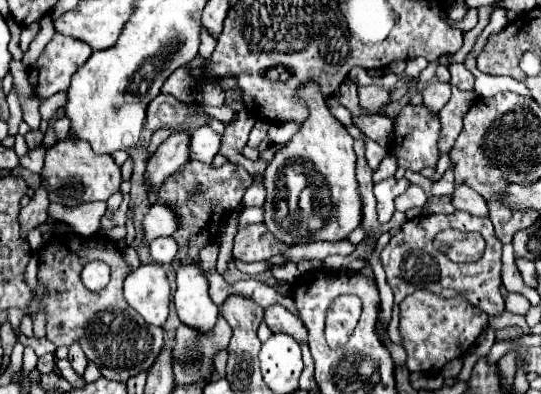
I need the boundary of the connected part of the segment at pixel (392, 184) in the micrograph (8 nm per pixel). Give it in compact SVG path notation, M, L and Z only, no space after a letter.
M389 177L389 179L375 185L377 215L379 215L381 223L387 223L391 219L391 215L393 215L393 199L397 195L401 195L407 189L407 185L409 185L409 181L405 177L401 177L401 179Z

